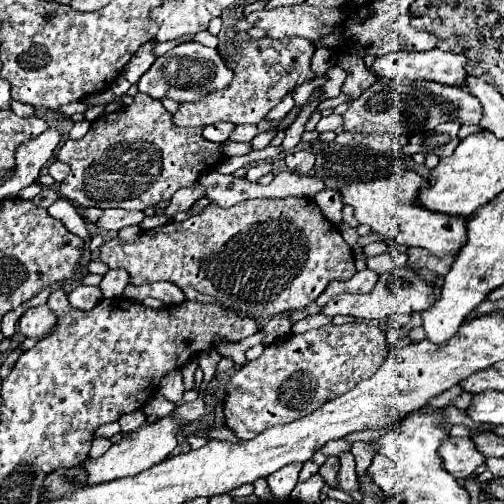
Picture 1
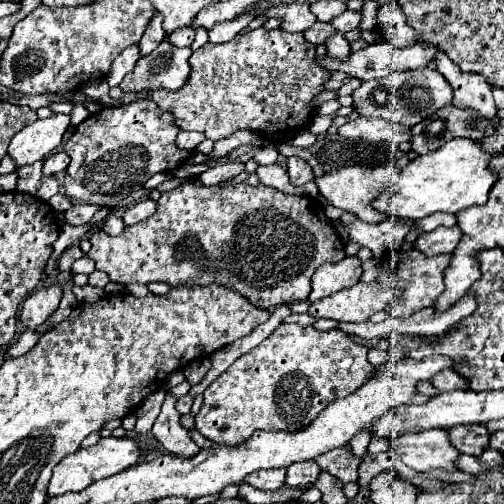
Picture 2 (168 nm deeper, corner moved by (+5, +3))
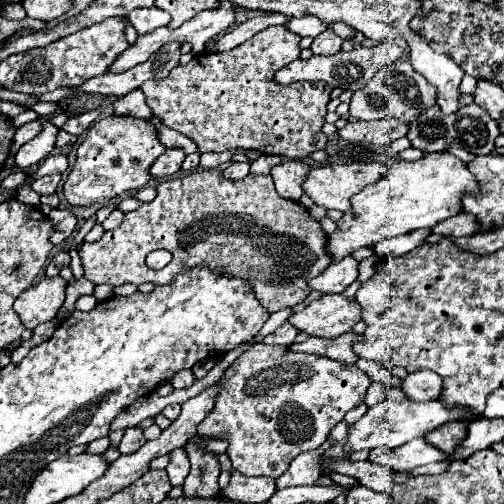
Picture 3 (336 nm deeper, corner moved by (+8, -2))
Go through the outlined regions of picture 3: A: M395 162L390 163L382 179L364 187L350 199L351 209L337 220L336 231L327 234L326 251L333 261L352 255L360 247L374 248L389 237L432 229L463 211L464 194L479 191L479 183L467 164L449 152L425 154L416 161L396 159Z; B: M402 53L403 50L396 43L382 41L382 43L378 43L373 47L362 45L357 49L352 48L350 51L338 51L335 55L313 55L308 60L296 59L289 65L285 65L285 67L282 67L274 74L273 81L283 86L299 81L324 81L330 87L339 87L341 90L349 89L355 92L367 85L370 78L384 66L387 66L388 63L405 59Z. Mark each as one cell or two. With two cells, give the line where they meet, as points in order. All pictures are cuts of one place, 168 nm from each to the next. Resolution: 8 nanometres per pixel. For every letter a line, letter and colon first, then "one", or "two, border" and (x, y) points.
A: one
B: one

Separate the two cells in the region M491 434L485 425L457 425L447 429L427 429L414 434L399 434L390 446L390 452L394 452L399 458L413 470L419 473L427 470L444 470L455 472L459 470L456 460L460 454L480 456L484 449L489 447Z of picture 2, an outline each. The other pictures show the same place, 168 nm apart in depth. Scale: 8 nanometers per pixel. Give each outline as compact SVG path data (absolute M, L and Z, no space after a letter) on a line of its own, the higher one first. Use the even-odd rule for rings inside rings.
M457 425L447 428L451 444L460 454L480 456L489 447L491 434L485 425Z
M427 429L414 434L399 434L390 446L399 458L419 473L427 470L459 470L456 460L460 452L451 444L447 429Z

